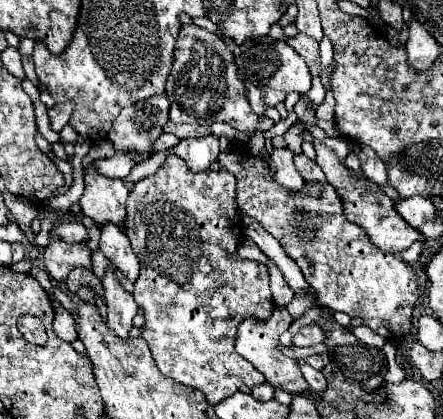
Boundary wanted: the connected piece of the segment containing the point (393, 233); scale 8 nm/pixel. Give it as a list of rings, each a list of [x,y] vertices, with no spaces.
[[[299,99],[299,103],[295,105],[295,113],[297,117],[307,125],[307,131],[313,135],[313,141],[315,141],[315,151],[317,151],[317,159],[315,163],[323,169],[325,177],[327,177],[327,183],[335,187],[337,195],[341,197],[343,201],[343,215],[353,221],[355,225],[359,225],[367,237],[371,239],[371,243],[377,247],[377,249],[383,249],[383,251],[389,251],[389,253],[401,253],[405,251],[407,247],[411,247],[415,241],[425,241],[425,237],[413,229],[393,207],[393,201],[371,181],[367,179],[359,179],[357,173],[349,171],[347,167],[343,167],[337,159],[337,155],[333,151],[329,151],[325,145],[323,145],[323,139],[327,139],[327,135],[317,127],[313,125],[317,121],[315,117],[315,111],[309,109],[309,101],[305,99]]]

